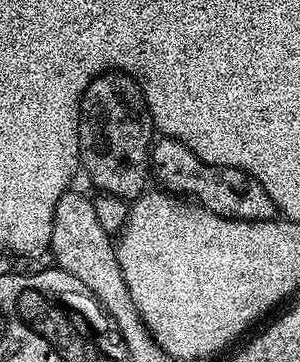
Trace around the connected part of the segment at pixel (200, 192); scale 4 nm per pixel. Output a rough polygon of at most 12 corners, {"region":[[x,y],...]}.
{"region":[[180,141],[151,146],[157,186],[229,219],[273,219],[264,185]]}

